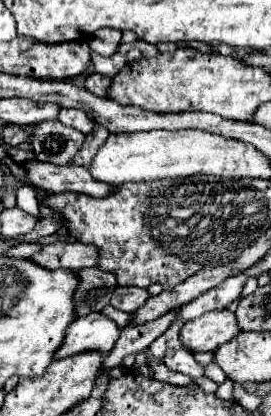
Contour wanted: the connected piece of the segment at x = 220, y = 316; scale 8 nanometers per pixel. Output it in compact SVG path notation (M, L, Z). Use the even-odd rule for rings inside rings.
M218 309L188 321L180 331L180 341L192 351L216 351L238 333L240 327L234 313L230 309Z

